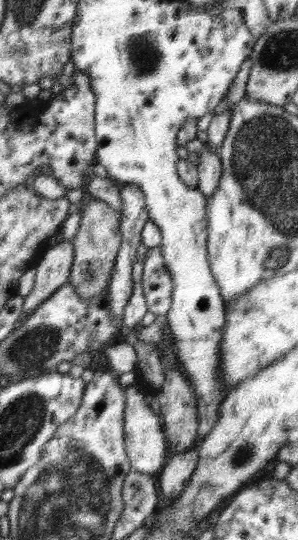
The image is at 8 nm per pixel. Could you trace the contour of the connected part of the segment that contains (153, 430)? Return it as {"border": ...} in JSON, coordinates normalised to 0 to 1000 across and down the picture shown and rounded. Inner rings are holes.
{"border":[[[446,707],[416,720],[416,726],[423,752],[413,794],[436,867],[460,876],[523,885],[550,865],[547,856],[557,852],[554,843],[560,843],[560,807],[540,783],[540,772],[534,772],[520,752],[487,746],[487,728],[466,713],[453,713]]]}

